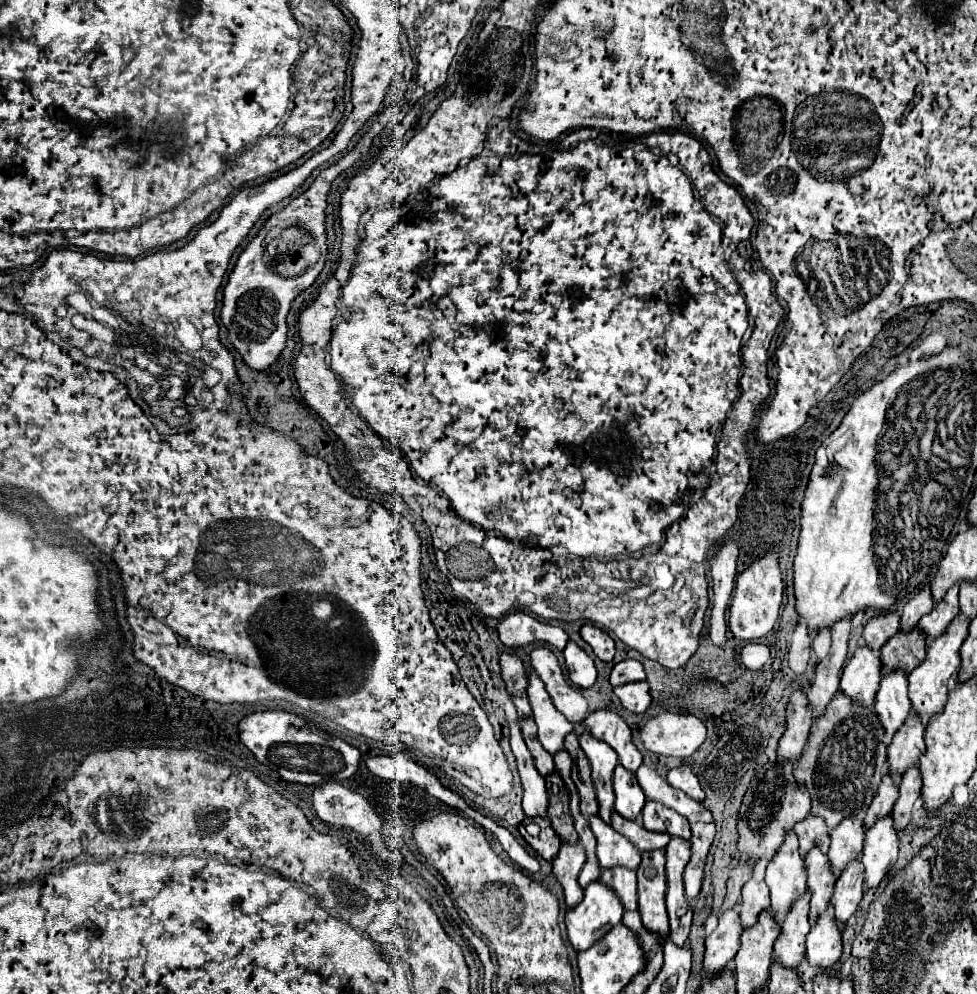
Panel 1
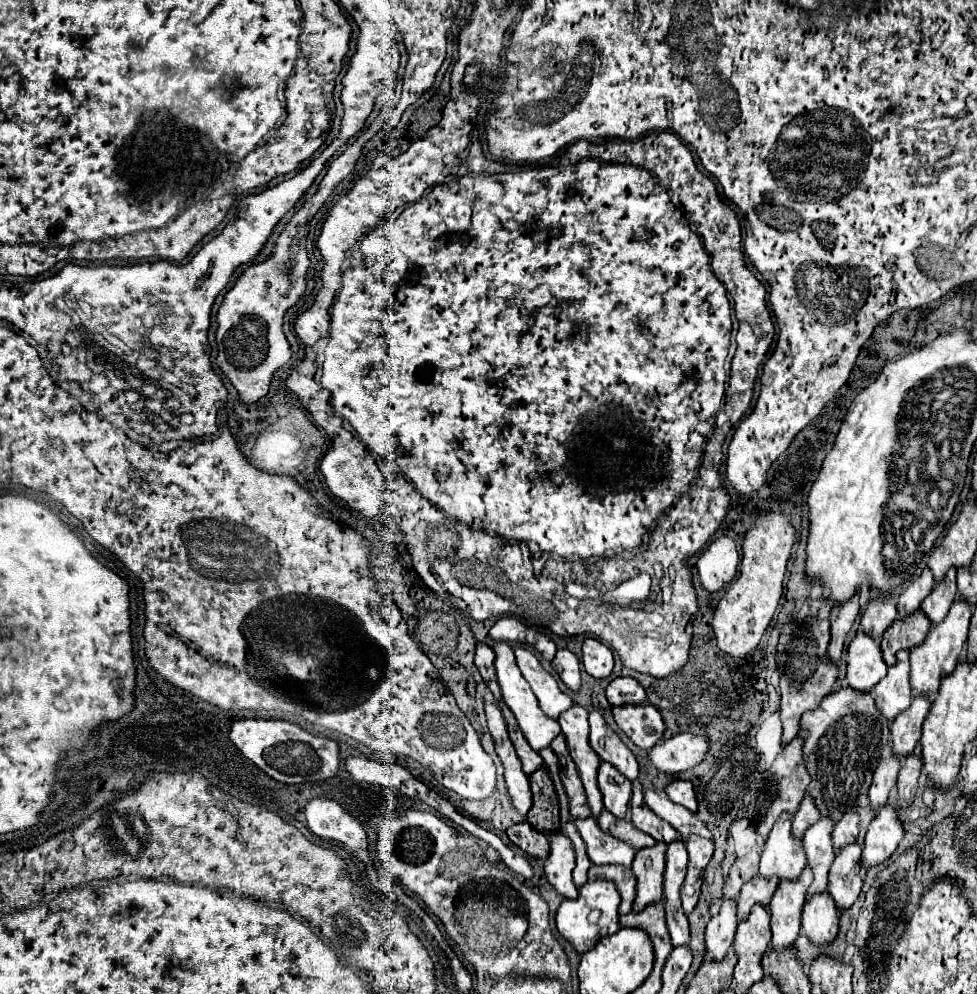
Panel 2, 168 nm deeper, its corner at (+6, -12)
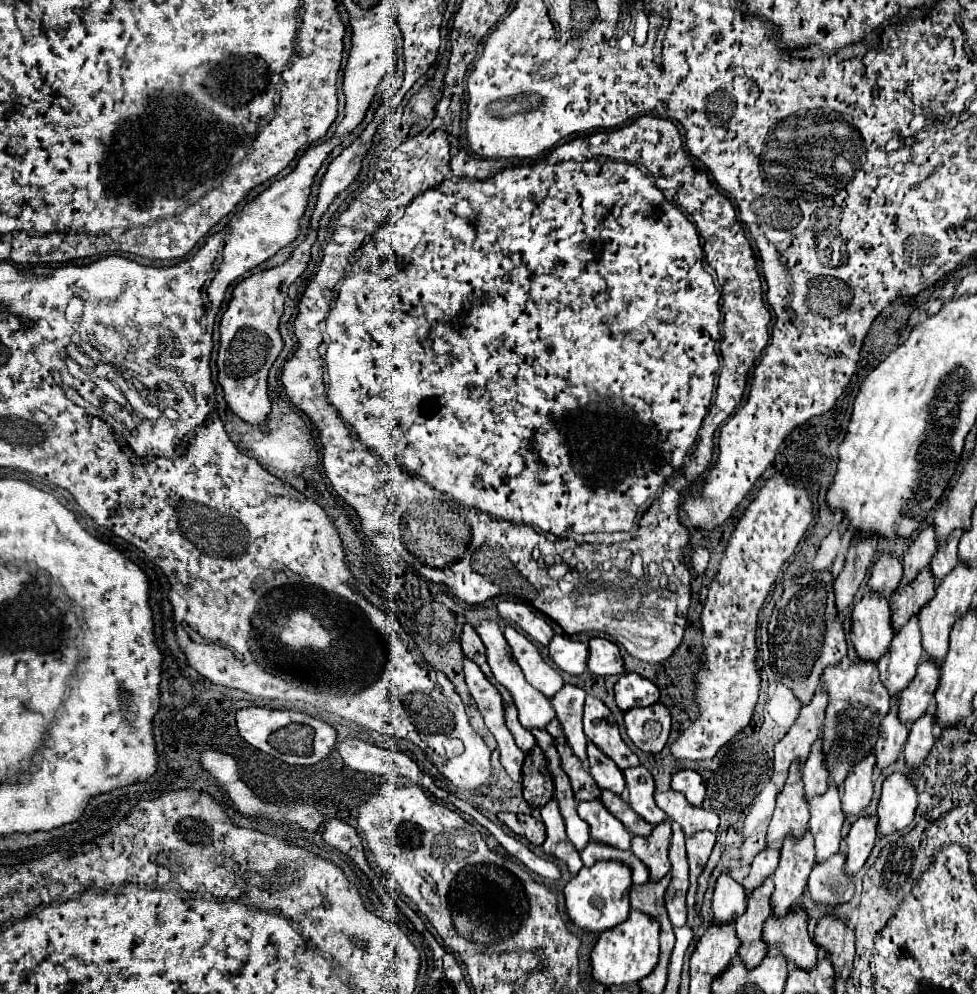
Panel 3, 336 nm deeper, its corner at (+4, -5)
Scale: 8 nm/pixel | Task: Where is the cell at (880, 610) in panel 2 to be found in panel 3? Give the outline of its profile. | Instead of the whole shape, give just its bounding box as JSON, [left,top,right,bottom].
[869,553,903,597]

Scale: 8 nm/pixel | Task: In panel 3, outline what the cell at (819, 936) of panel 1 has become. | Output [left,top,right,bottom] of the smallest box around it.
[809,853,855,907]

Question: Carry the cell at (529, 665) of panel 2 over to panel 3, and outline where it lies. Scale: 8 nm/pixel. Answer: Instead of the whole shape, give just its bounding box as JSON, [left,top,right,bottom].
[503,627,563,699]

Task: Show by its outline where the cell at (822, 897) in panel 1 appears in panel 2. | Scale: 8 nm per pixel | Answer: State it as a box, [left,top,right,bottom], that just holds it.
[803,818,835,900]

